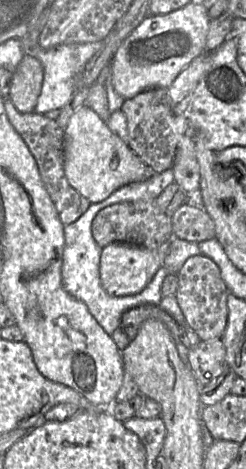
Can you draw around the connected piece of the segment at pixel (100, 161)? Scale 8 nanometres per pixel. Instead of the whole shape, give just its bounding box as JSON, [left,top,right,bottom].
[64,105,154,204]

